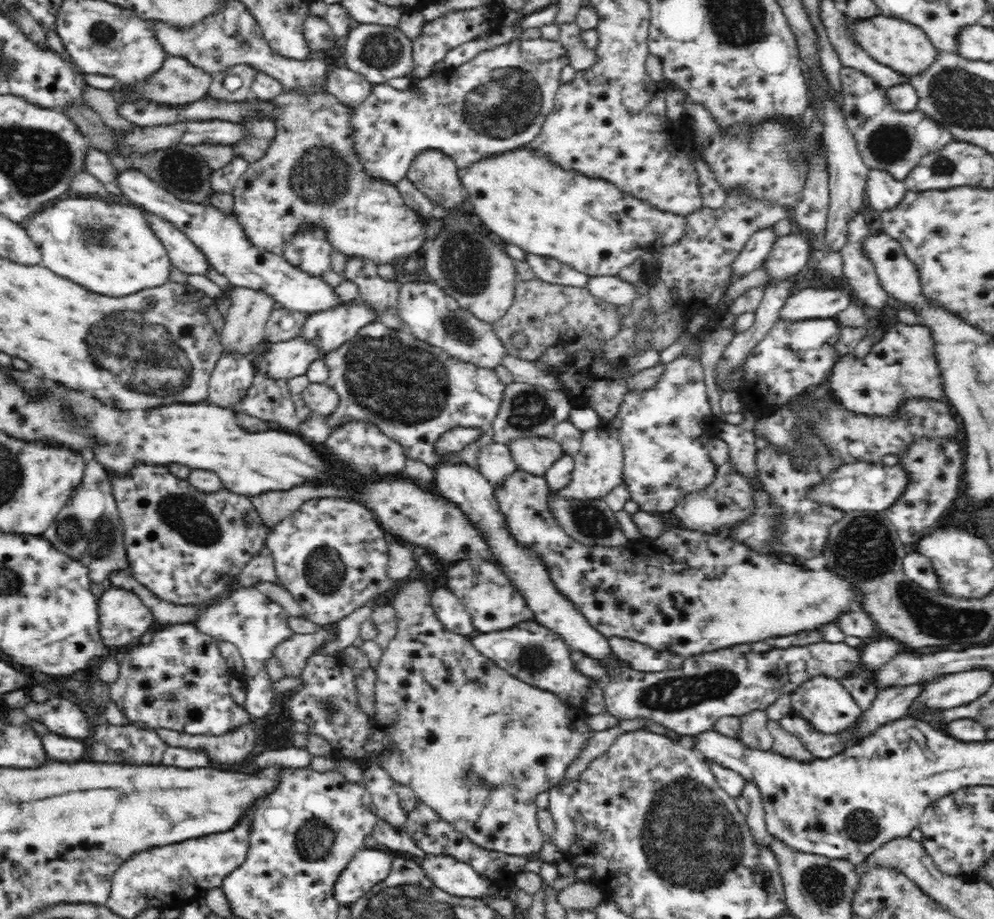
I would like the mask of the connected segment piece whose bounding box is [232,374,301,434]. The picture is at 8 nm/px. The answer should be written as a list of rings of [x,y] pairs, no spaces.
[[[254,374],[246,396],[240,404],[232,406],[232,411],[234,410],[244,411],[266,422],[277,422],[282,428],[296,434],[301,426],[286,380],[270,380]]]

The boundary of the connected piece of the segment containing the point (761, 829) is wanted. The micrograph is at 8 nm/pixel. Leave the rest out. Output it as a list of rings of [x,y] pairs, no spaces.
[[[749,781],[735,796],[735,803],[742,813],[748,830],[759,848],[764,848],[769,842],[768,829],[765,825],[765,810],[761,799],[761,793],[757,787]]]

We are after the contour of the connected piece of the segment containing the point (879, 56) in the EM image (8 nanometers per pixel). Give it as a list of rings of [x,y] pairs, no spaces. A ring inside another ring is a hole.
[[[870,15],[870,18],[857,20],[846,19],[846,33],[852,39],[852,43],[864,50],[877,62],[884,63],[901,74],[918,74],[931,62],[934,62],[937,49],[932,45],[926,33],[918,26],[914,26],[906,20],[891,18],[890,15]]]

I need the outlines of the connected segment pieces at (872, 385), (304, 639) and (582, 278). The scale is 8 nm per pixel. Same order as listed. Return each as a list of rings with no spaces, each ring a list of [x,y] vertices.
[[[900,322],[892,324],[889,330],[884,331],[880,342],[874,343],[865,358],[856,358],[852,353],[843,354],[836,361],[829,376],[829,386],[832,393],[840,398],[844,407],[868,415],[886,415],[887,417],[908,397],[928,397],[946,401],[943,396],[941,376],[933,356],[933,342],[931,342],[929,330],[921,324],[911,326]]]
[[[333,624],[323,625],[313,634],[294,634],[276,647],[274,656],[280,660],[285,676],[299,677],[306,668],[308,657],[329,641],[334,632]]]
[[[528,253],[526,261],[531,266],[535,276],[546,282],[564,286],[586,287],[591,277],[554,257]]]

